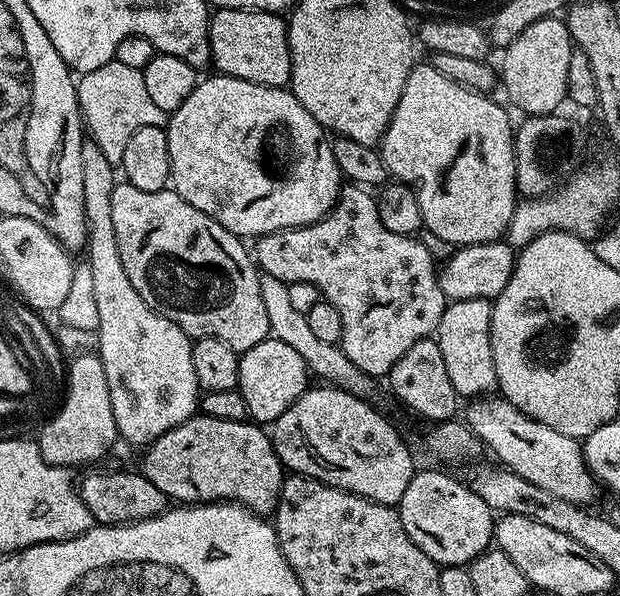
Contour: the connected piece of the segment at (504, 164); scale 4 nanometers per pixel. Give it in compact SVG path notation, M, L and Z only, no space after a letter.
M420 62L409 73L401 101L397 101L397 109L383 135L381 156L388 172L399 181L419 179L417 194L424 228L443 243L455 243L451 245L456 248L498 243L513 221L517 202L513 123L511 127L508 108L491 98L490 94L482 95L457 85L457 81L449 81L449 77L437 73L430 62Z

